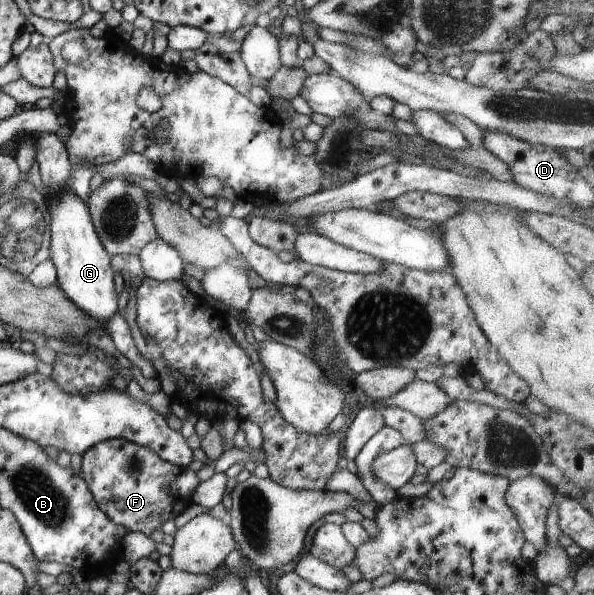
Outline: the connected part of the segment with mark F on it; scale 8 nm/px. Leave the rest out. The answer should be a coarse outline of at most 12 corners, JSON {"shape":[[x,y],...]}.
{"shape":[[110,439],[82,454],[98,508],[149,536],[192,504],[192,470]]}

